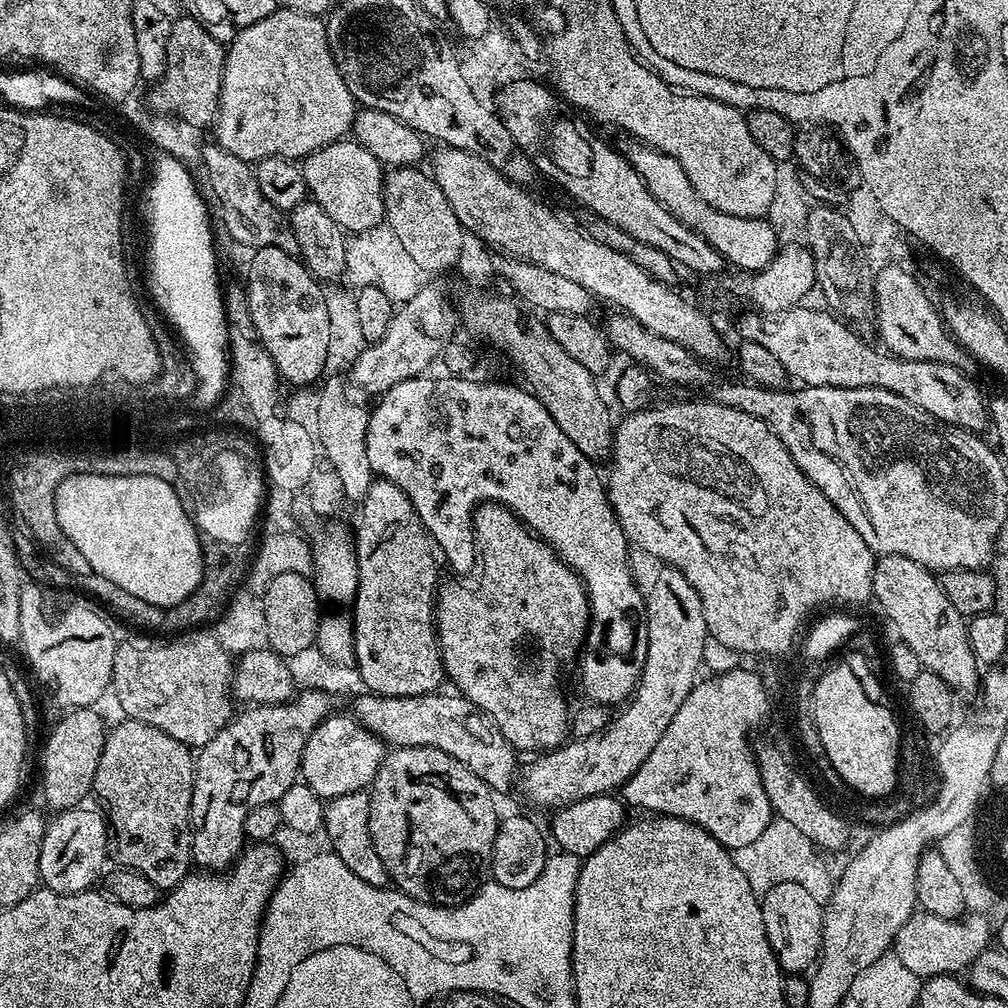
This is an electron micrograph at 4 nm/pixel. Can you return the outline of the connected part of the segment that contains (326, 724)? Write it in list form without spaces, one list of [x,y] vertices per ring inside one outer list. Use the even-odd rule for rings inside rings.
[[[329,714],[313,730],[300,759],[300,776],[303,783],[308,784],[310,790],[314,790],[314,794],[321,798],[365,791],[376,777],[380,763],[384,761],[386,755],[384,741],[362,727],[355,715],[336,715]]]

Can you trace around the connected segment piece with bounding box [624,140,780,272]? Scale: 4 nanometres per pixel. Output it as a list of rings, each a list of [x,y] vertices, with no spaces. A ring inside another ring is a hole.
[[[632,140],[624,153],[636,172],[643,178],[645,186],[668,212],[683,222],[687,228],[693,229],[722,256],[725,261],[734,264],[741,271],[763,271],[769,265],[780,249],[780,239],[775,228],[765,217],[728,215],[716,207],[710,206],[701,198],[693,184],[682,170],[682,166],[674,157],[651,148],[640,141]]]

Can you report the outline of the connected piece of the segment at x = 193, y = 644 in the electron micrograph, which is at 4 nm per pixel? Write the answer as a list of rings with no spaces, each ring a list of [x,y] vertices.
[[[199,630],[168,638],[172,640],[155,640],[152,634],[134,635],[138,636],[121,639],[114,654],[110,688],[113,693],[116,691],[123,715],[146,722],[193,749],[203,748],[234,716],[230,695],[233,657]]]

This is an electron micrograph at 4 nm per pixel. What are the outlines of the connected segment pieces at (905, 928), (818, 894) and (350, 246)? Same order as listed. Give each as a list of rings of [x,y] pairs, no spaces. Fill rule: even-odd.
[[[916,910],[897,932],[894,941],[895,959],[921,978],[963,973],[976,961],[978,954],[989,951],[991,944],[988,943],[991,940],[993,943],[994,924],[987,918],[984,912],[973,910],[954,920]]]
[[[780,817],[774,818],[754,842],[733,849],[732,853],[735,865],[745,874],[757,895],[762,896],[770,886],[781,882],[798,882],[810,891],[815,901],[824,904],[834,890],[834,874],[822,860],[819,849],[799,828]]]
[[[385,224],[371,228],[366,232],[353,233],[347,239],[346,248],[346,268],[345,281],[354,284],[356,288],[361,288],[366,285],[378,286],[378,290],[382,290],[386,298],[390,298],[393,305],[399,306],[405,304],[414,296],[422,287],[422,271],[416,266],[409,254],[404,251],[399,237]]]

